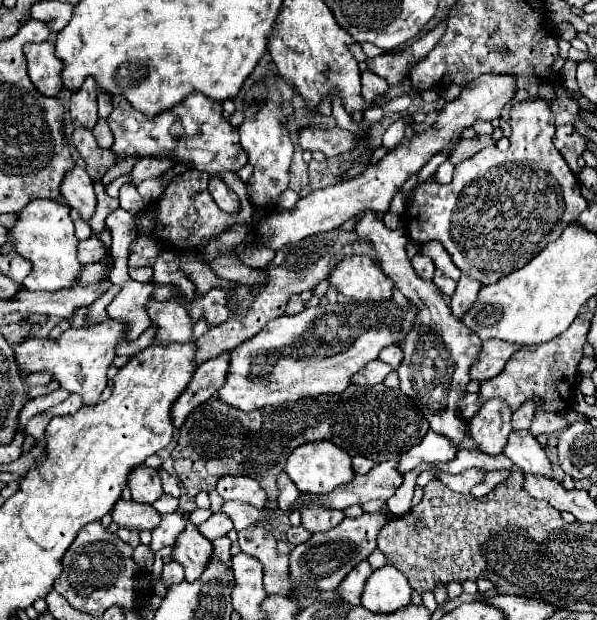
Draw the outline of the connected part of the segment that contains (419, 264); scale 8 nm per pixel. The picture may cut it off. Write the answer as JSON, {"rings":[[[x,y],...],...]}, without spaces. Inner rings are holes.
{"rings":[[[416,254],[416,256],[412,258],[412,266],[414,266],[414,270],[416,270],[416,274],[418,274],[420,278],[432,280],[432,276],[434,276],[434,262],[432,262],[428,256]]]}

